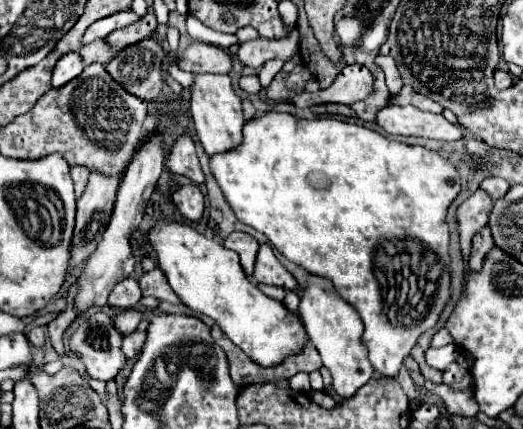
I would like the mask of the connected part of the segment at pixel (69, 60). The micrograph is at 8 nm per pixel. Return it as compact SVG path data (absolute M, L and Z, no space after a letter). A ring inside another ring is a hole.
M67 53L65 57L61 57L53 69L53 79L51 79L51 87L59 89L65 83L69 83L71 79L79 77L83 71L83 63L79 53Z

